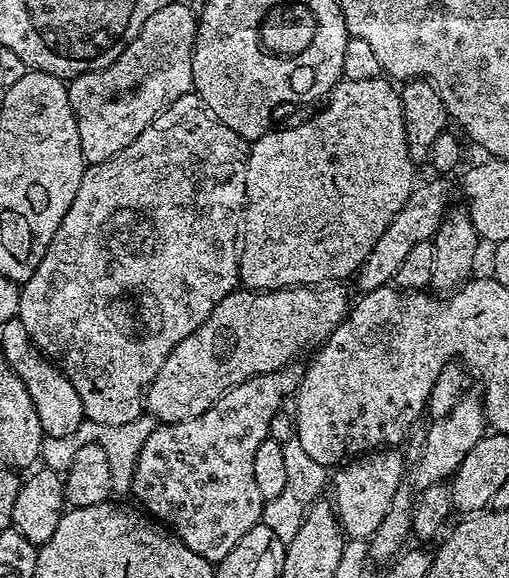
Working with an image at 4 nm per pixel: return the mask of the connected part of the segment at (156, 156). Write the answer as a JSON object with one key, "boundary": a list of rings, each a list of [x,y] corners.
{"boundary":[[[193,92],[180,96],[171,106],[161,110],[124,148],[124,152],[117,154],[109,162],[95,162],[87,165],[84,176],[80,180],[80,188],[76,188],[76,200],[64,212],[64,220],[60,220],[60,228],[56,228],[56,236],[52,236],[52,244],[48,244],[48,252],[44,252],[44,260],[32,272],[27,282],[21,283],[18,296],[17,318],[28,328],[28,336],[38,345],[38,349],[58,367],[62,373],[72,380],[72,388],[80,392],[82,413],[87,419],[99,424],[134,424],[141,414],[144,414],[144,395],[146,387],[164,368],[164,360],[184,340],[184,336],[192,336],[204,320],[239,285],[238,280],[238,252],[240,249],[240,227],[242,216],[246,209],[246,156],[248,153],[247,139],[241,138],[228,124],[221,122],[200,100],[200,96]]]}

